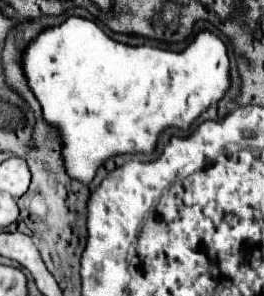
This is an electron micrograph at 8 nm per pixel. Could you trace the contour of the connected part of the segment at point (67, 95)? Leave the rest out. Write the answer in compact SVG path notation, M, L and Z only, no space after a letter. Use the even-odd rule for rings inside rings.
M69 16L59 26L43 28L37 38L33 38L25 46L21 54L21 70L31 92L41 104L45 122L57 128L61 136L61 162L67 176L81 184L91 184L97 168L113 156L153 154L163 130L189 128L203 112L209 110L211 104L225 98L227 90L231 88L227 46L211 30L197 32L185 50L171 52L153 46L127 46L115 42L93 20L85 20L79 16ZM139 94L145 96L145 112L137 110Z

